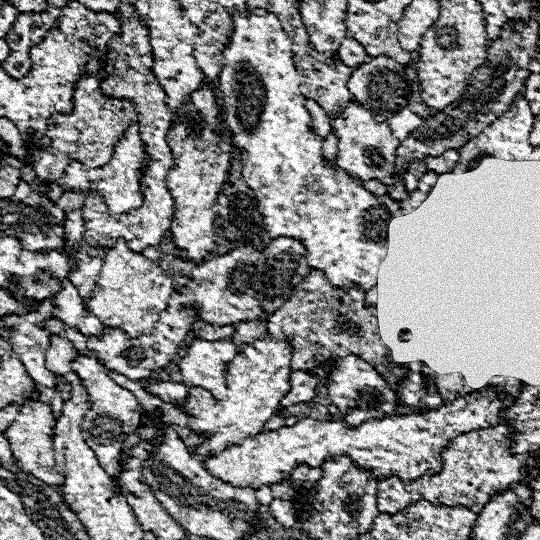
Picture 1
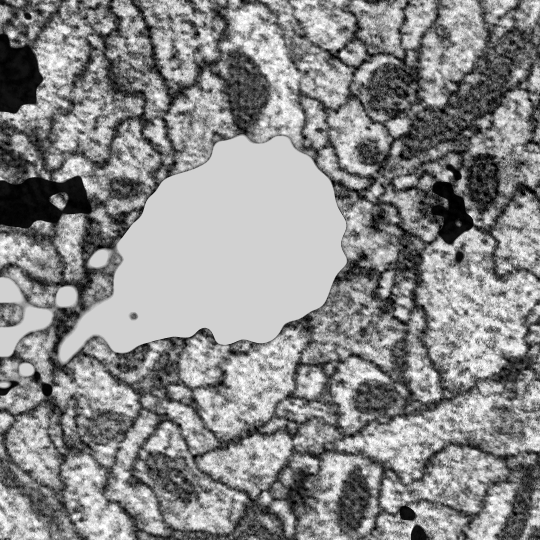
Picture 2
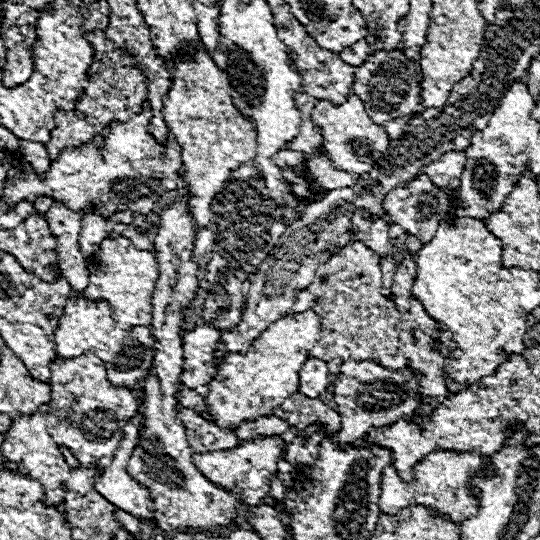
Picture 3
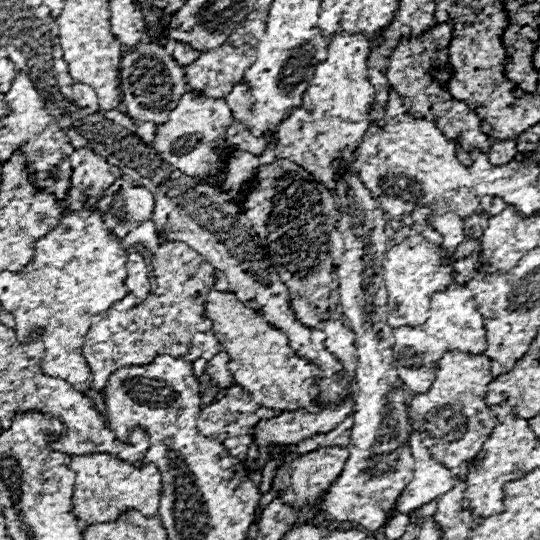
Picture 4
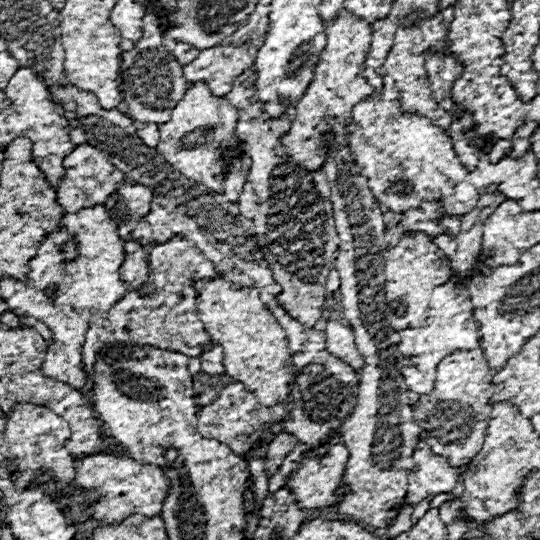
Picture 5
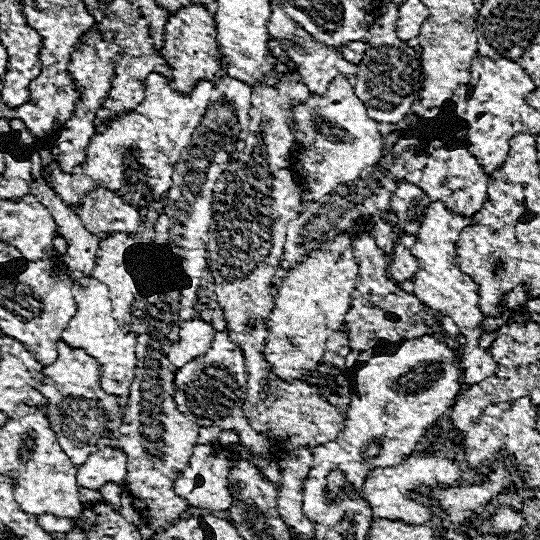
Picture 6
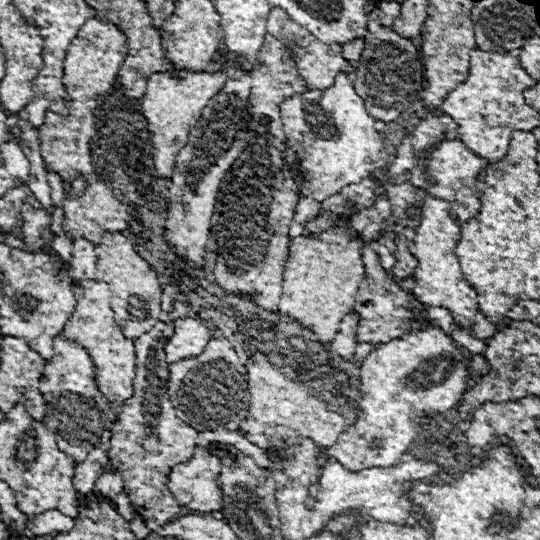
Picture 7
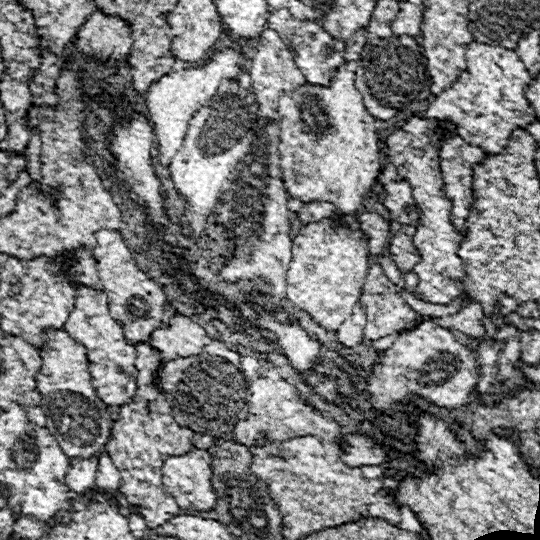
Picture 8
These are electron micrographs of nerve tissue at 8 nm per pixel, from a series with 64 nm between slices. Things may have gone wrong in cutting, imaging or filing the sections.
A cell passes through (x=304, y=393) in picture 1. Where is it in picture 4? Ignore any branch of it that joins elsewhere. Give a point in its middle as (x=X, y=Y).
(x=216, y=368)

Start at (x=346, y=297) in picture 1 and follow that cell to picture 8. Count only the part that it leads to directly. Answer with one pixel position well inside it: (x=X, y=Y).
(x=387, y=313)

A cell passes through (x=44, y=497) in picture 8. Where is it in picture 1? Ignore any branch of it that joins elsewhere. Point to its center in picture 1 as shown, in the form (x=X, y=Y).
(x=31, y=436)

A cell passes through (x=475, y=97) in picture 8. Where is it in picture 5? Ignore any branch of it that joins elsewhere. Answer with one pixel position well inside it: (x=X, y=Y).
(x=33, y=114)

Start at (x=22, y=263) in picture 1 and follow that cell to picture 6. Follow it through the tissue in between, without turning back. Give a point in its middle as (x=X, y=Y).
(x=26, y=224)

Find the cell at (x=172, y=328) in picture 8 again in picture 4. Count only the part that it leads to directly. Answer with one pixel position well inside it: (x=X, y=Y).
(x=339, y=340)

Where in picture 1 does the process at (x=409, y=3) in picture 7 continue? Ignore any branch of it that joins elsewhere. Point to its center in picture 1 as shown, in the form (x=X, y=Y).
(x=422, y=14)

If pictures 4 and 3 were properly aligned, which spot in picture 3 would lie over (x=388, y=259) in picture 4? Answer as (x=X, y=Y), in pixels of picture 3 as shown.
(x=151, y=259)

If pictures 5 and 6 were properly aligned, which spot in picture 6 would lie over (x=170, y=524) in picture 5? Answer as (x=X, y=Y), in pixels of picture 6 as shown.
(x=369, y=524)

